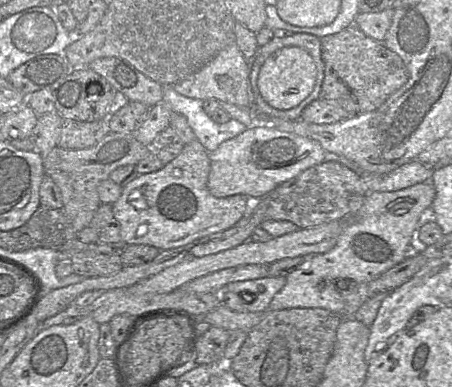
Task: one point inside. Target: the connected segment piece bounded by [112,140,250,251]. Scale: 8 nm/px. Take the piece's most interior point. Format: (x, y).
(172, 207)

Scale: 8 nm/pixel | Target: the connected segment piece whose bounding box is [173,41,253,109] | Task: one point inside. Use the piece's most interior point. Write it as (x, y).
(226, 78)

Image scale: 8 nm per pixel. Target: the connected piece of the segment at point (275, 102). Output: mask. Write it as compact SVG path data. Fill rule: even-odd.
M296 46L283 47L272 53L263 63L257 80L259 92L271 107L286 110L298 106L313 91L316 66L310 54Z

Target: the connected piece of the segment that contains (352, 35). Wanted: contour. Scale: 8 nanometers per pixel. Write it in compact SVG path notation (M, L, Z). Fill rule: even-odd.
M355 24L321 39L324 80L319 99L338 104L350 115L378 109L394 92L406 84L408 69L401 57L364 34Z

